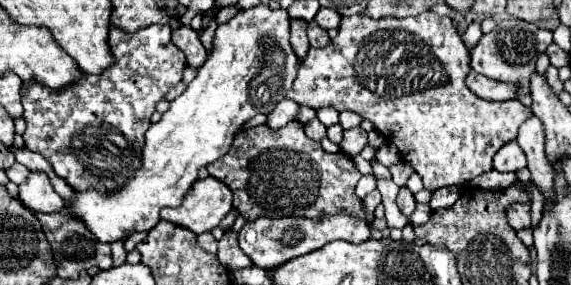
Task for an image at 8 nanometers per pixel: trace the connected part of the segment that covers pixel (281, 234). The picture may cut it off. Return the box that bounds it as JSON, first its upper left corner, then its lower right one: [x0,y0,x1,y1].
[239,215,369,269]

